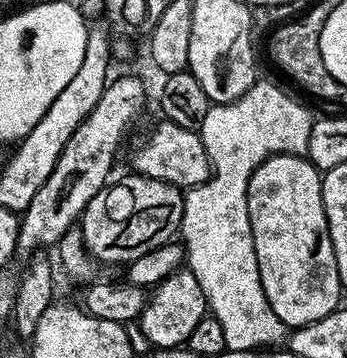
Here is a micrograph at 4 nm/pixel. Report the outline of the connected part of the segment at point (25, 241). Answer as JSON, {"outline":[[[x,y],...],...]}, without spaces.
{"outline":[[[124,75],[121,79],[113,78],[105,87],[98,105],[74,129],[70,141],[66,141],[66,149],[58,157],[58,165],[54,165],[54,173],[46,177],[46,185],[34,193],[34,201],[22,213],[20,232],[16,242],[17,252],[24,257],[31,257],[41,249],[59,244],[60,239],[68,231],[77,226],[86,205],[99,191],[104,190],[109,182],[108,174],[112,171],[112,162],[116,159],[116,150],[124,137],[128,126],[135,121],[136,115],[144,111],[144,102],[148,95],[144,92],[144,83],[132,75]]]}

